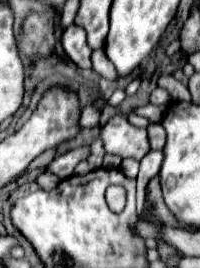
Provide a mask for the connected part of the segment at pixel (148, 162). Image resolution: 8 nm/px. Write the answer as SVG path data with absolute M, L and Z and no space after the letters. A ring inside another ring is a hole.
M151 151L149 155L145 155L145 159L141 161L141 171L137 177L137 197L145 195L145 185L147 181L159 173L163 163L163 153L161 151Z

